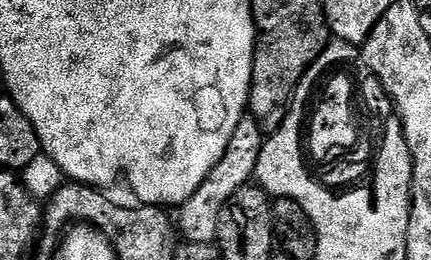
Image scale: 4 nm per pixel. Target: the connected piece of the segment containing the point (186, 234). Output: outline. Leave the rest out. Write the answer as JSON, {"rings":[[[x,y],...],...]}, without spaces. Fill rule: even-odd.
{"rings":[[[246,114],[241,117],[239,126],[235,126],[235,134],[231,134],[231,142],[227,142],[227,150],[223,150],[223,158],[215,162],[215,170],[207,174],[203,186],[187,198],[187,202],[179,205],[178,216],[175,216],[175,227],[186,241],[191,243],[212,244],[217,239],[219,230],[219,214],[223,211],[223,206],[227,205],[227,200],[240,187],[250,183],[257,175],[259,166],[259,154],[263,150],[267,136],[259,130],[257,121],[252,116]]]}

